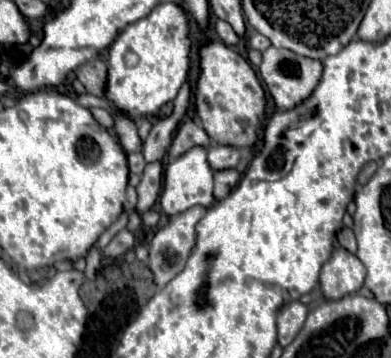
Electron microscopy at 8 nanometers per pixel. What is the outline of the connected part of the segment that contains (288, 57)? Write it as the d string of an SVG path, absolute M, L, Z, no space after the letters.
M269 46L263 52L263 62L259 66L261 80L267 84L269 94L273 96L279 110L291 110L293 106L297 106L297 102L303 102L305 98L309 98L309 94L315 90L317 82L321 80L321 70L323 66L319 60L311 60L291 50L275 48L275 46Z

